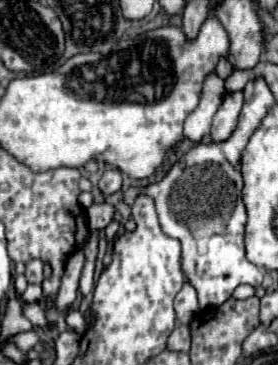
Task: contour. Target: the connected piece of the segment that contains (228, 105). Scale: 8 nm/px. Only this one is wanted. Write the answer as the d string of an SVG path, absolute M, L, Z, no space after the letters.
M241 92L225 94L225 98L223 98L215 118L213 118L213 126L211 126L213 142L223 142L223 140L227 140L231 136L231 132L233 132L233 128L237 124L241 106L243 106L243 94Z

